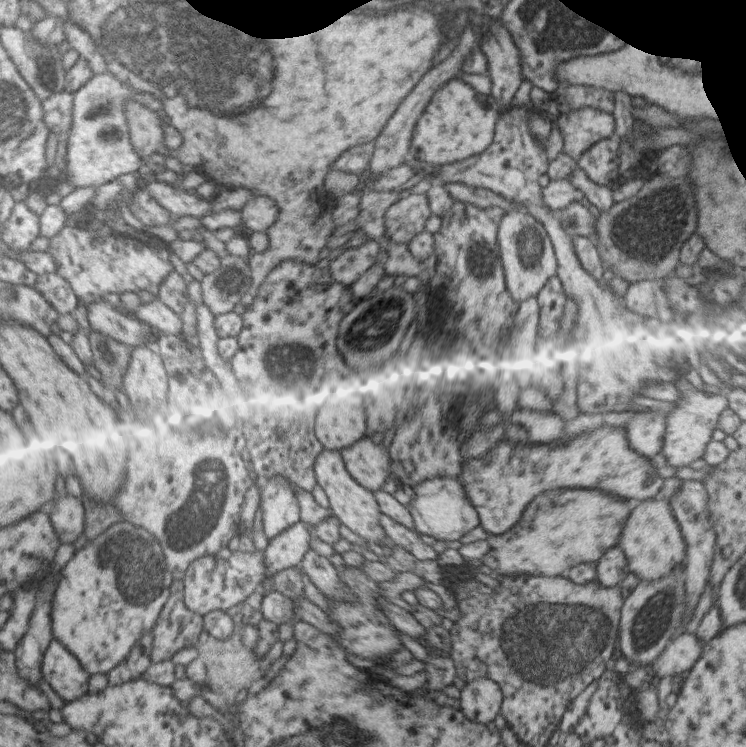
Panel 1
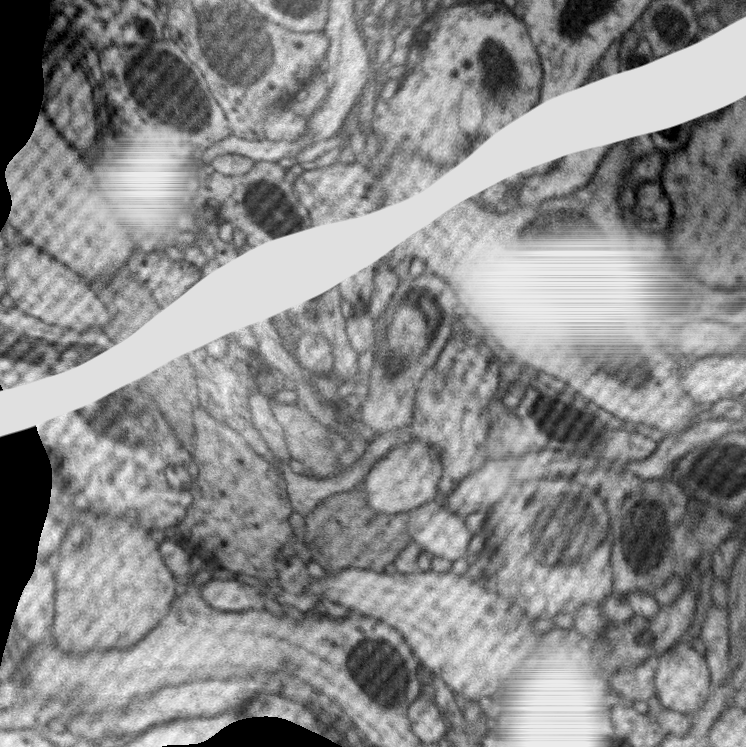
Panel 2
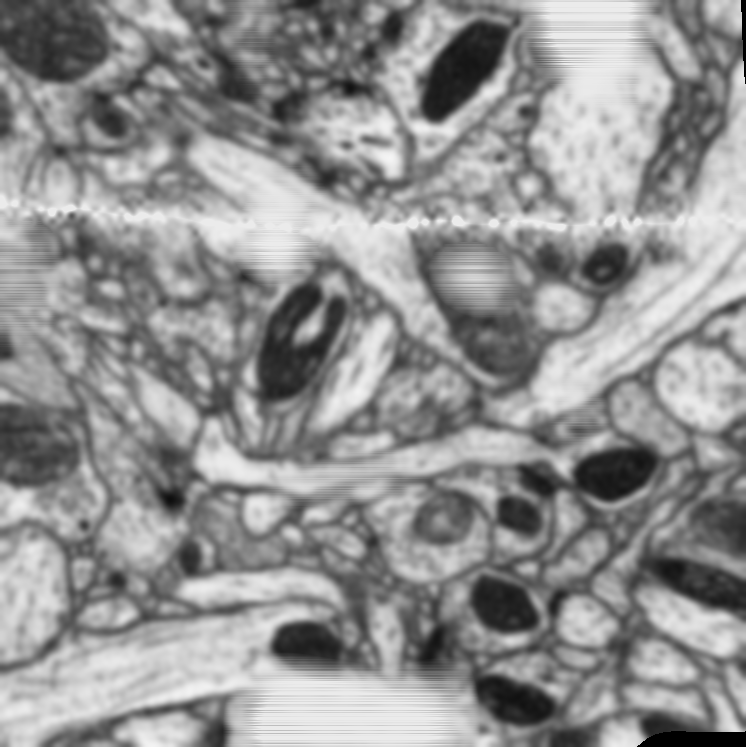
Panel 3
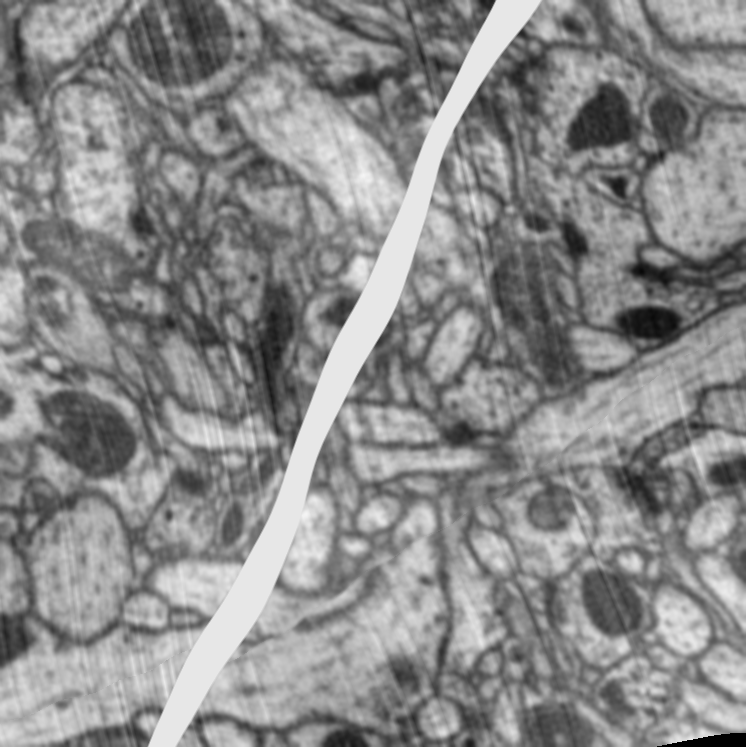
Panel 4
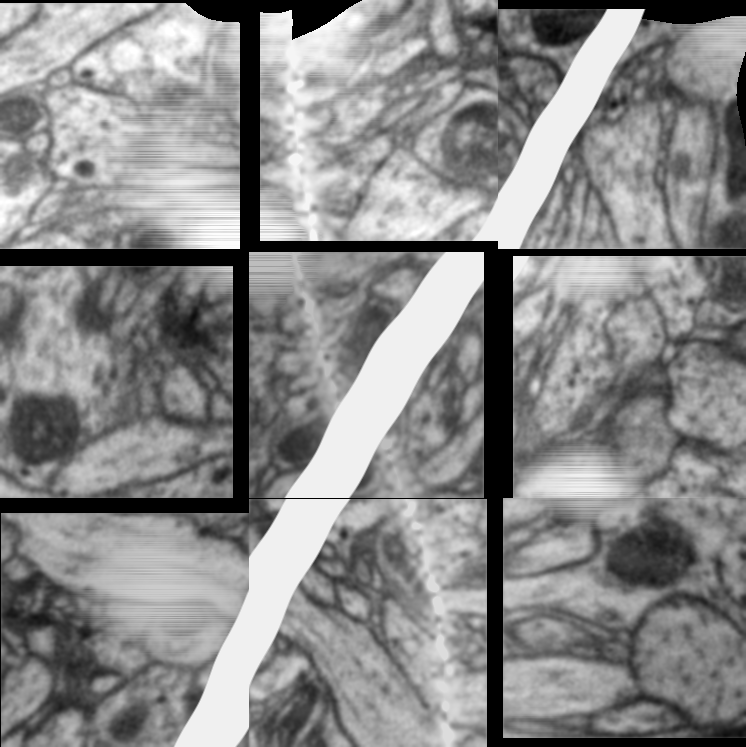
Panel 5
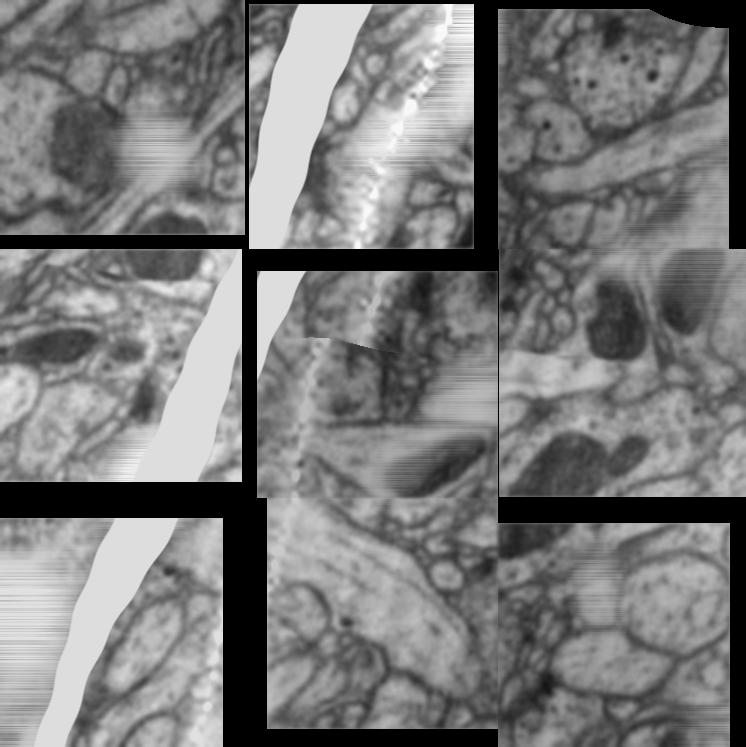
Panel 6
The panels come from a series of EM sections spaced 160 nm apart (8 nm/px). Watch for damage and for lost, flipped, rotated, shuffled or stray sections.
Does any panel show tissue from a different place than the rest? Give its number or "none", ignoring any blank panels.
1

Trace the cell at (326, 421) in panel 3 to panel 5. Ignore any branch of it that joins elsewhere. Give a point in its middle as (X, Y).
(180, 392)

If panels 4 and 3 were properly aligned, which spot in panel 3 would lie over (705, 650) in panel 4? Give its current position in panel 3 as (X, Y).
(611, 640)

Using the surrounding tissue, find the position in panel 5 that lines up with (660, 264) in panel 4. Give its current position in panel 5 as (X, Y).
(6, 307)

